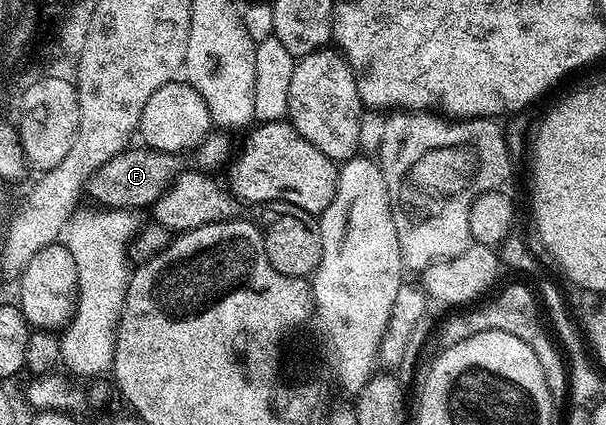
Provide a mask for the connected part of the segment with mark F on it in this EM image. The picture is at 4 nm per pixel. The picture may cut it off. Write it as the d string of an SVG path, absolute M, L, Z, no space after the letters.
M138 147L126 148L123 153L117 153L89 177L85 192L98 203L98 207L131 212L136 210L135 208L154 205L163 195L165 188L175 176L174 155Z

